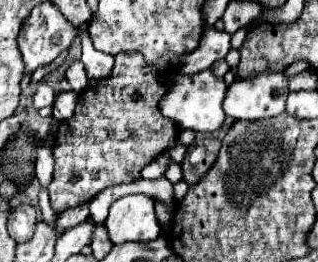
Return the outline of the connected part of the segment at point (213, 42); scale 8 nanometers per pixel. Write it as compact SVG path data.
M221 19L215 23L214 27L219 30L209 29L209 33L203 35L201 45L193 53L185 53L181 57L181 67L179 71L185 75L205 71L209 69L215 61L223 59L231 47L231 35L225 33L224 24Z

